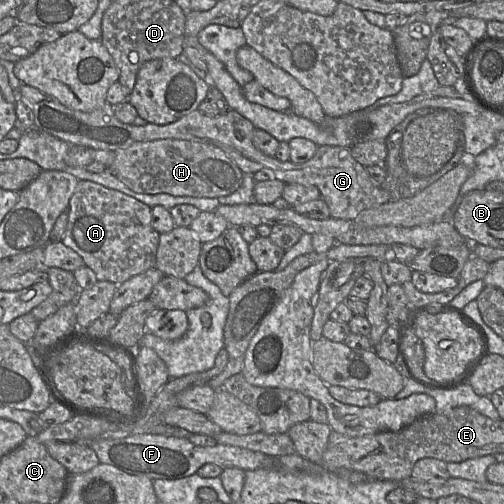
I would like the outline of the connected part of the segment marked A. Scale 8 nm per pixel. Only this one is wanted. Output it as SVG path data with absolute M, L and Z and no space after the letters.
M79 180L69 201L69 209L67 229L62 242L81 256L85 265L95 272L98 281L121 284L155 266L160 233L152 227L151 208L145 203L98 183Z

